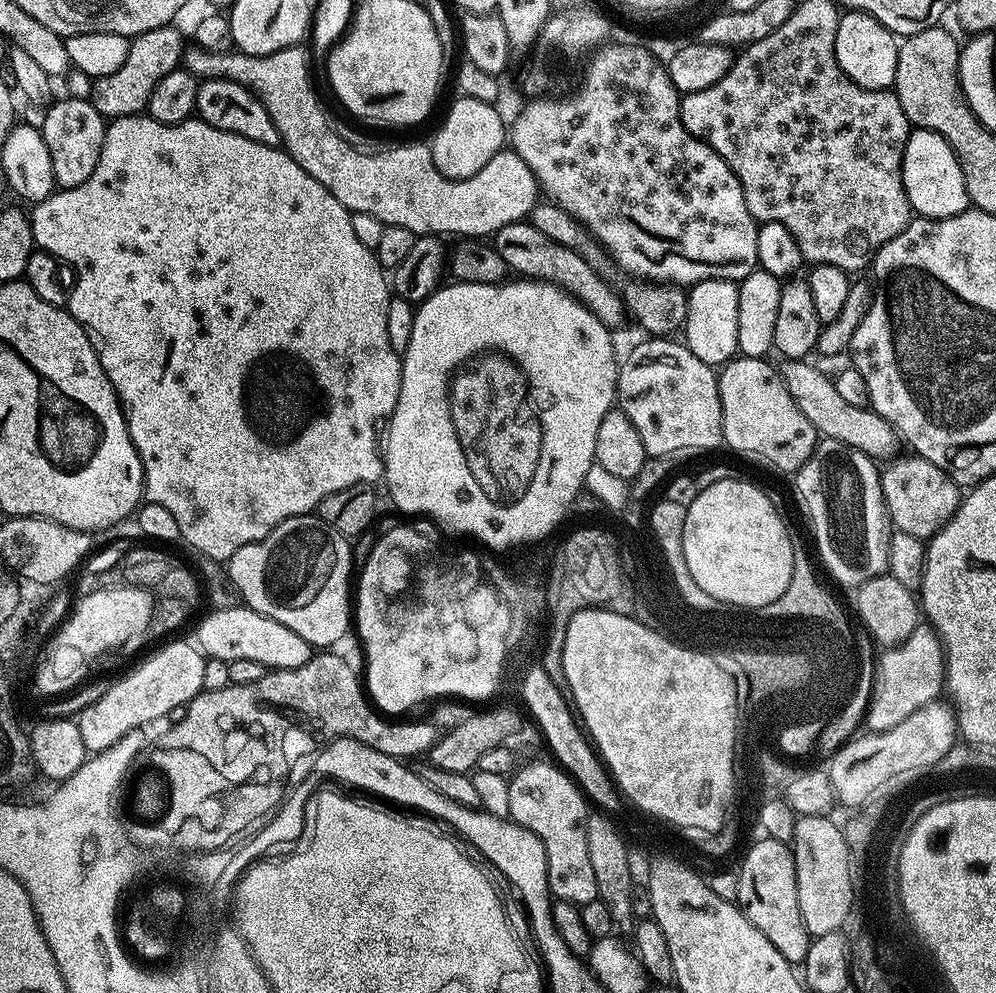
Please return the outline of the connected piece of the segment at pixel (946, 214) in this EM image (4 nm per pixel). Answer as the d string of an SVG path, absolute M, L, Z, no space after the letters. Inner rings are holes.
M913 127L909 131L902 158L902 182L906 198L917 217L941 220L962 214L970 207L966 182L962 178L962 166L958 166L954 150L946 138L942 138L942 134L931 132L928 128Z

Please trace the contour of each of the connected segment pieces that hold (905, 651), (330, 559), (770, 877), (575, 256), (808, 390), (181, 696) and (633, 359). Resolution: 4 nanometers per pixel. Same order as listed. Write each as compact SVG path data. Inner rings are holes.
M921 622L910 638L885 652L888 653L875 661L872 692L863 719L868 732L885 732L890 730L890 726L898 726L898 722L910 718L914 710L933 703L946 684L944 644L931 624Z
M309 514L286 518L281 524L274 526L274 530L270 530L270 534L266 534L266 538L242 546L242 550L238 550L226 561L228 577L234 582L239 599L247 607L254 609L258 614L262 614L274 622L282 622L282 626L294 630L294 634L298 634L298 638L302 638L307 644L311 644L313 649L328 650L336 646L332 644L338 643L347 634L348 628L350 632L350 580L348 584L348 575L352 572L352 552L348 549L348 544L349 541L345 537L339 536L332 528L327 528L320 521L319 515Z
M760 838L748 848L744 861L738 867L738 894L735 903L744 912L744 917L778 949L778 954L793 966L807 957L810 937L798 910L798 886L794 874L792 849L785 841Z
M521 222L502 226L494 234L494 247L496 252L506 262L506 266L513 273L533 280L546 280L557 284L559 288L576 297L584 307L591 312L610 330L623 322L626 309L619 291L616 292L583 260L575 248L568 248L565 244L554 242L554 238L546 238L546 234L534 230L531 222Z
M807 359L784 360L778 371L780 381L786 386L786 390L790 390L790 398L794 398L798 410L802 410L806 418L810 418L821 437L842 442L862 454L871 456L877 462L887 461L893 454L901 451L901 438L890 426L890 422L886 422L886 418L872 411L871 407L852 406L847 403L835 390L833 377L819 372L814 365L808 363L812 362Z
M176 640L173 644L164 644L153 656L148 656L133 672L128 672L120 681L112 682L106 694L98 698L92 705L86 706L75 717L78 730L82 734L82 742L86 742L86 750L89 754L95 754L114 746L126 734L143 729L143 724L151 720L160 720L163 716L171 714L175 708L183 709L194 697L204 691L202 682L202 670L204 669L205 655L195 643L183 644Z
M644 339L648 340L619 361L616 400L619 411L634 422L645 453L651 457L672 450L721 447L724 431L717 369L698 359L679 339Z

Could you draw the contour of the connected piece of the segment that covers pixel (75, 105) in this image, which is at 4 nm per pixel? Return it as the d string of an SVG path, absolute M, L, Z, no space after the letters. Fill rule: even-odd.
M63 99L47 105L42 131L46 150L50 150L50 163L57 185L60 188L73 188L86 182L86 178L94 174L94 166L98 166L106 131L106 117L92 105L91 99Z

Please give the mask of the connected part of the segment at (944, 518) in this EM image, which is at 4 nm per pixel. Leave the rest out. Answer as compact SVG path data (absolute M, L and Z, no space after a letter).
M915 454L907 455L896 458L901 460L893 459L887 465L889 468L885 467L881 471L884 505L895 531L914 534L914 538L927 542L954 515L962 499L962 492L941 468L934 466L934 462Z

